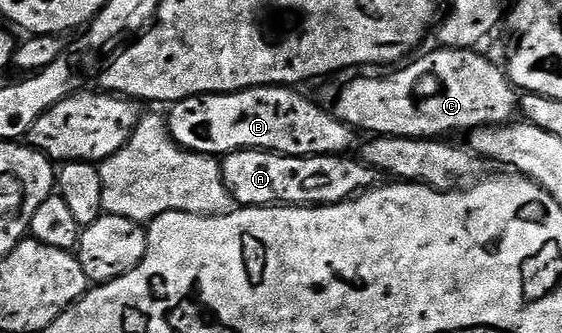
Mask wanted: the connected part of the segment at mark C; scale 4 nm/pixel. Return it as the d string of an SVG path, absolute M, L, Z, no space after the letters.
M435 47L435 52L423 51L417 58L411 59L409 62L403 63L391 76L362 76L366 74L358 74L355 80L350 80L338 92L338 97L332 103L332 111L336 118L340 118L340 122L344 122L348 126L352 126L359 133L373 134L374 136L407 136L408 138L442 138L447 134L445 132L462 132L469 133L472 128L479 128L485 124L508 124L515 119L516 113L519 111L518 98L519 93L510 82L510 77L506 75L501 67L498 68L486 56L481 56L481 51L471 50L468 48L443 48Z

